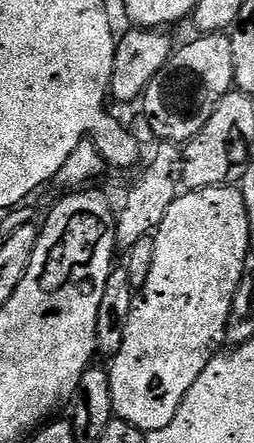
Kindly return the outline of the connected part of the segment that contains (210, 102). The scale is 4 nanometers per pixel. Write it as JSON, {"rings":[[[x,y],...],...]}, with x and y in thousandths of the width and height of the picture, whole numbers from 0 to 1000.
{"rings":[[[886,74],[764,81],[736,104],[673,120],[665,135],[614,163],[598,190],[551,223],[555,255],[583,271],[610,314],[728,325],[752,321],[819,280],[850,235],[925,201],[913,99]]]}

